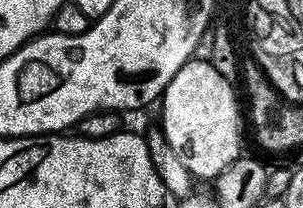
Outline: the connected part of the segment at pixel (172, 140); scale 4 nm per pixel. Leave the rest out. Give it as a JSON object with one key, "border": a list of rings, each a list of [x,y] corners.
{"border":[[[191,57],[184,66],[172,77],[172,81],[166,86],[160,96],[162,103],[162,120],[160,126],[168,137],[168,145],[188,165],[195,180],[213,181],[219,173],[228,165],[232,165],[234,159],[243,154],[242,151],[242,123],[244,127],[244,115],[238,112],[238,99],[234,96],[235,84],[231,80],[220,77],[220,73],[214,64],[205,58]]]}

